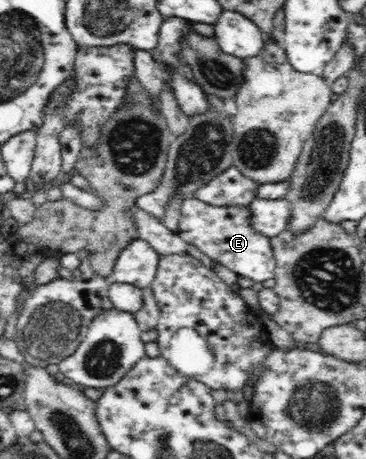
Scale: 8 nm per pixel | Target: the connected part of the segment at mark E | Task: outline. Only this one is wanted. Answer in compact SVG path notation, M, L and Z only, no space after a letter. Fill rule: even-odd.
M199 198L184 199L177 234L185 243L195 245L213 262L221 263L238 276L259 283L274 277L276 261L271 238L253 228L248 207L213 206Z

